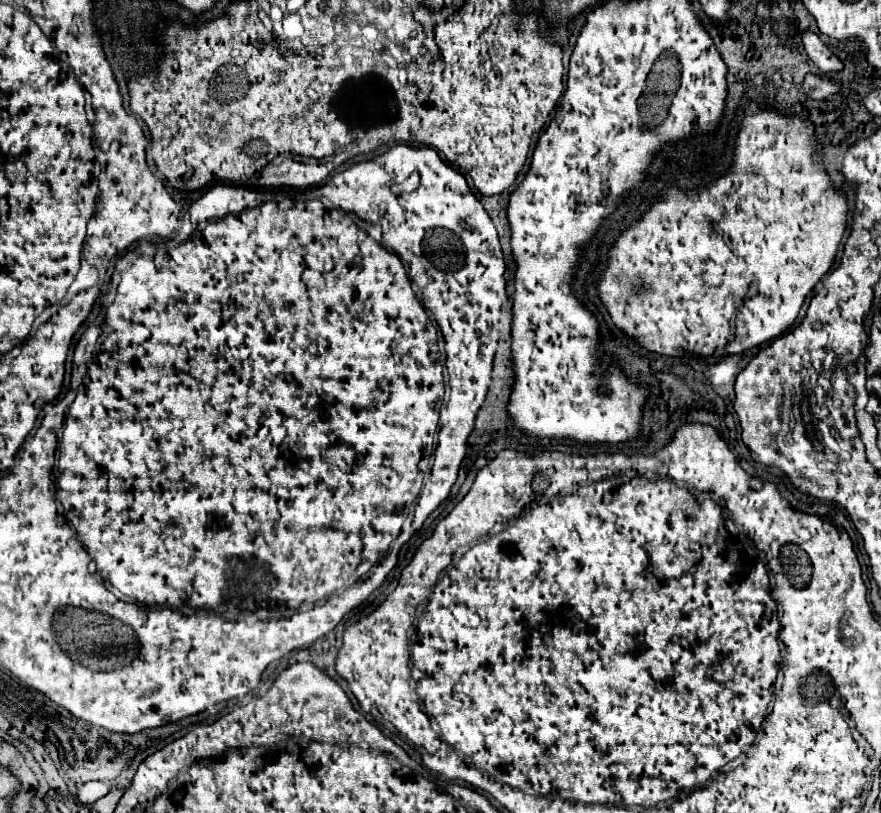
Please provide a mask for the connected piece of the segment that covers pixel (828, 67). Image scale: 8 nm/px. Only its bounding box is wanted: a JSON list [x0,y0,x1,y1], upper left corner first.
[803,31,845,75]

